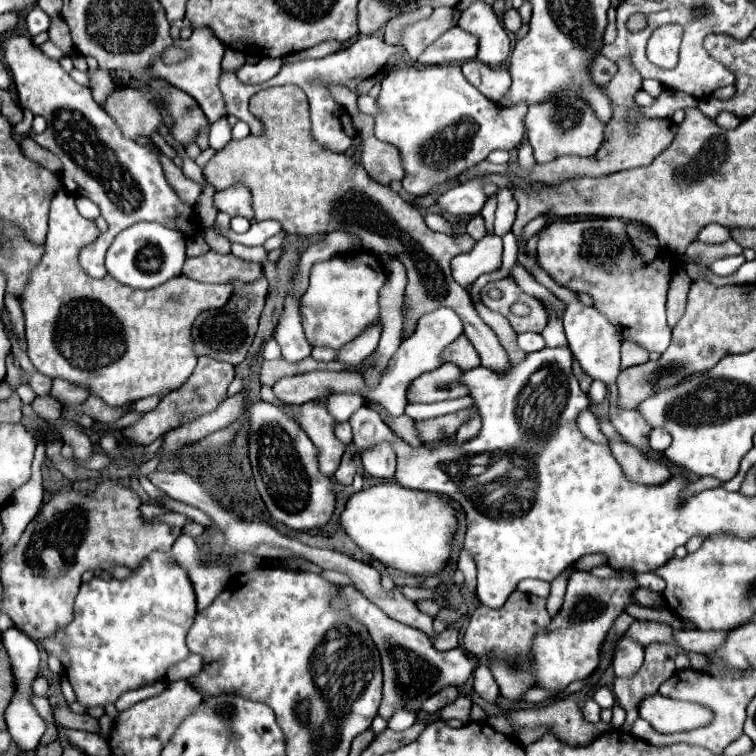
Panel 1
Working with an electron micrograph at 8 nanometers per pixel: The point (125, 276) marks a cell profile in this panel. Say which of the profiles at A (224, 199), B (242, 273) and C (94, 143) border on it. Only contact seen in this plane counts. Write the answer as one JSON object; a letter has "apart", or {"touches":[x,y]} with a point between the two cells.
{"A":"apart","B":{"touches":[183,264]},"C":{"touches":[135,223]}}

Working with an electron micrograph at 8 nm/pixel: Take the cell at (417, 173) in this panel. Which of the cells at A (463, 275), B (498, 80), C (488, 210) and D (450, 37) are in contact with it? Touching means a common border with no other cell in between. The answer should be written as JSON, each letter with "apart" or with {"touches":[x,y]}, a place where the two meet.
{"A":"apart","B":{"touches":[476,87]},"C":"apart","D":{"touches":[437,64]}}

